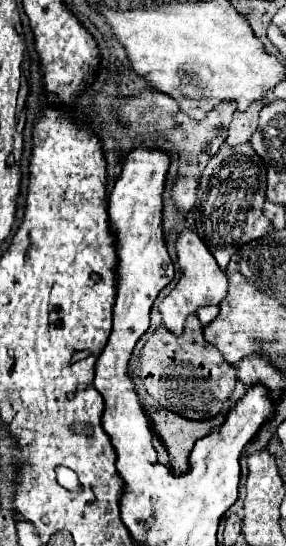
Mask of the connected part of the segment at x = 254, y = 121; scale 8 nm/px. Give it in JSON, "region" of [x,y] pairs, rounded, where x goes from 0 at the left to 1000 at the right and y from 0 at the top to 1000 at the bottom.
{"region":[[[874,189],[860,203],[846,207],[818,207],[818,218],[797,233],[797,255],[790,262],[797,266],[846,266],[846,262],[867,262],[881,244],[895,240],[895,229],[902,229],[902,207],[923,192],[916,189]]]}

